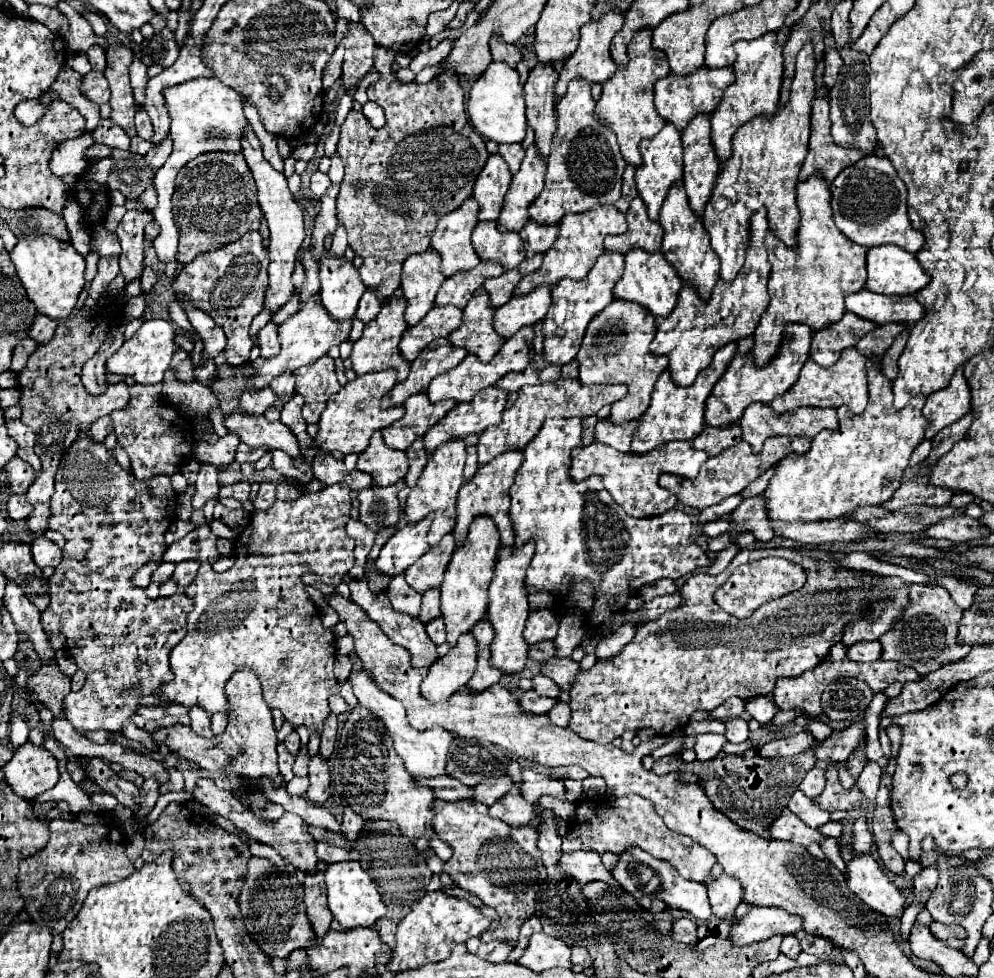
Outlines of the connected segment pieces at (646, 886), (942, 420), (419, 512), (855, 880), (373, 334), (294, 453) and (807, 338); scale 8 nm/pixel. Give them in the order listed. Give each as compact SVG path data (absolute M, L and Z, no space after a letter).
M639 847L627 851L627 855L619 855L619 865L611 873L621 883L621 887L627 893L631 893L635 899L641 899L643 895L661 899L669 909L687 911L697 921L705 921L713 915L709 899L707 899L707 889L703 889L703 883L683 879L669 863L663 863L663 861L647 855L645 851L639 851Z
M959 369L955 371L951 383L943 391L937 391L935 395L927 397L923 415L929 419L931 425L925 429L925 439L931 441L943 427L965 417L969 409L971 409L971 391L963 377L963 369Z
M457 439L451 443L445 443L443 447L439 447L439 451L435 451L435 455L431 455L431 459L427 461L427 467L423 469L417 485L411 489L407 501L405 501L405 519L407 523L419 523L421 519L425 519L427 515L433 515L433 523L427 535L427 541L433 547L437 547L437 543L443 539L443 535L451 533L457 521L457 513L455 513L455 501L457 501L457 491L463 485L463 467L465 467L465 441Z
M871 855L855 857L849 865L849 889L875 913L899 919L905 911L905 895L891 883Z
M391 299L389 303L385 303L381 307L381 313L379 313L379 319L375 319L375 323L367 323L365 325L365 331L363 331L363 337L353 345L353 353L351 353L351 369L357 373L357 375L365 375L365 373L371 373L371 371L383 371L383 369L395 369L397 371L397 383L405 381L407 375L409 375L409 363L405 359L401 359L399 355L399 341L407 329L407 323L405 323L405 305L403 299Z
M235 409L223 419L223 425L251 447L269 447L271 451L281 449L291 457L301 457L295 435L281 421L269 423L263 415L255 417Z
M799 323L787 325L781 351L767 367L755 367L749 353L747 355L735 355L729 369L715 383L711 395L705 403L705 423L711 427L727 427L727 425L739 423L741 415L749 403L755 403L755 401L771 403L775 397L781 397L783 393L787 393L795 385L801 367L809 359L811 337L813 337L813 333L807 325L799 325Z

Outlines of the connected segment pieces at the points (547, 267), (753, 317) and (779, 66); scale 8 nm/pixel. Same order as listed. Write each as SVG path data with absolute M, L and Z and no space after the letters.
M615 205L597 207L595 211L565 215L559 223L559 237L553 243L553 247L545 253L545 259L543 259L543 265L539 267L539 271L535 271L535 273L527 275L525 279L521 279L521 283L519 283L521 295L531 293L539 285L553 287L555 283L559 283L565 277L585 279L589 275L589 271L593 269L593 265L597 263L597 257L601 257L603 251L605 251L603 249L603 239L607 235L621 235L625 231L627 231L625 215L621 211L617 211Z
M759 213L751 219L751 245L747 249L745 265L741 267L737 279L733 283L717 281L713 295L709 301L699 299L695 295L693 287L683 285L679 293L679 301L673 309L673 315L667 319L655 319L657 335L649 345L649 351L653 355L665 355L669 359L669 371L671 381L679 387L687 387L695 381L697 373L703 371L717 349L725 347L727 343L735 343L739 339L751 337L763 311L769 305L769 293L767 293L767 279L769 279L769 261L767 261L767 249L765 249L765 235L767 235L767 215Z
M767 33L755 41L737 41L735 53L735 83L727 87L719 111L711 115L711 143L715 147L719 163L725 163L725 159L731 157L731 139L741 125L749 123L755 117L775 115L779 105L779 89L783 81L783 57L779 43L775 43L775 33Z

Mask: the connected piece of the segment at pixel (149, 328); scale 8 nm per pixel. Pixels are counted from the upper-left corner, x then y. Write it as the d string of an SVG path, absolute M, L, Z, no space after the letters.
M151 319L151 321L145 321L131 339L127 339L123 343L123 347L107 359L105 367L107 367L107 373L115 373L115 375L129 375L133 377L135 383L141 383L141 385L157 385L163 381L163 375L165 375L165 369L169 367L171 363L171 357L173 353L179 349L173 341L175 337L175 331L173 331L173 323L171 321L165 321L165 319Z

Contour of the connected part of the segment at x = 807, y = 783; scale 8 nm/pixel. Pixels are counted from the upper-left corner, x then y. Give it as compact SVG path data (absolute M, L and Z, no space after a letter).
M819 767L811 769L811 771L807 773L807 777L803 779L803 783L799 785L799 789L801 789L809 799L819 797L819 793L823 791L823 787L825 787L825 773L823 773Z

